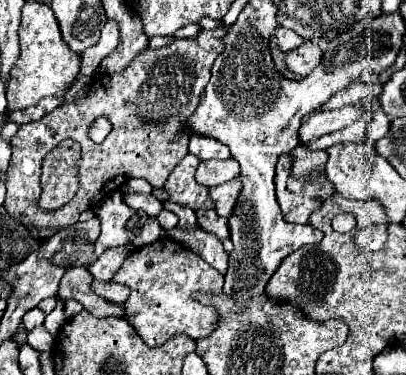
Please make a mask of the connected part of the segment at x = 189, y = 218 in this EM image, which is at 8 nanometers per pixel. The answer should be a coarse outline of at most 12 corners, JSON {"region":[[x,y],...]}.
{"region":[[163,203],[177,213],[177,227],[197,229],[197,217],[189,207]]}

